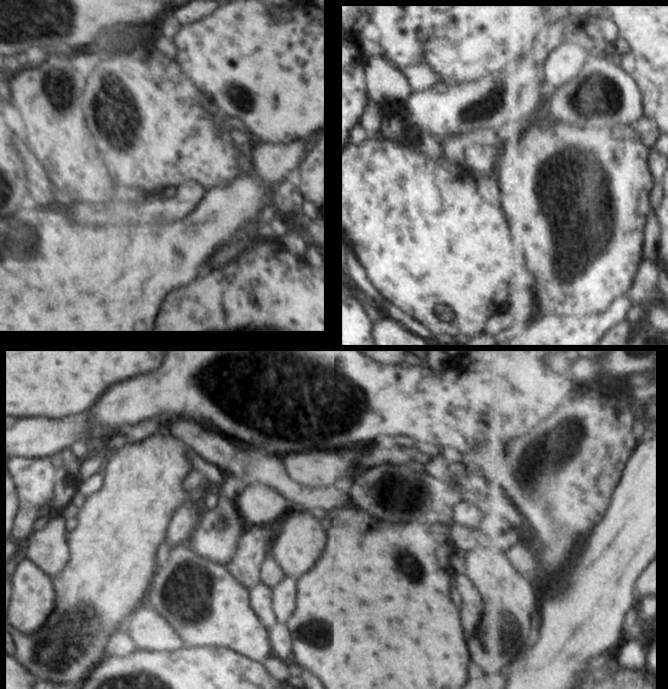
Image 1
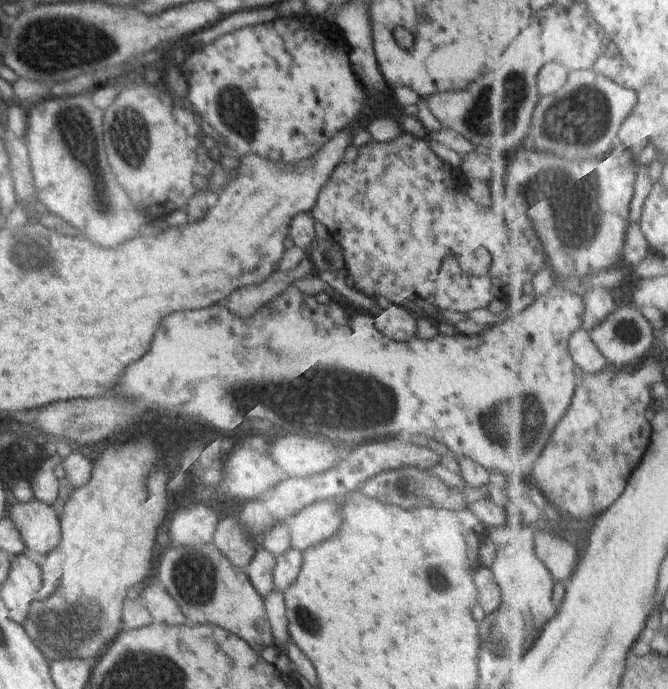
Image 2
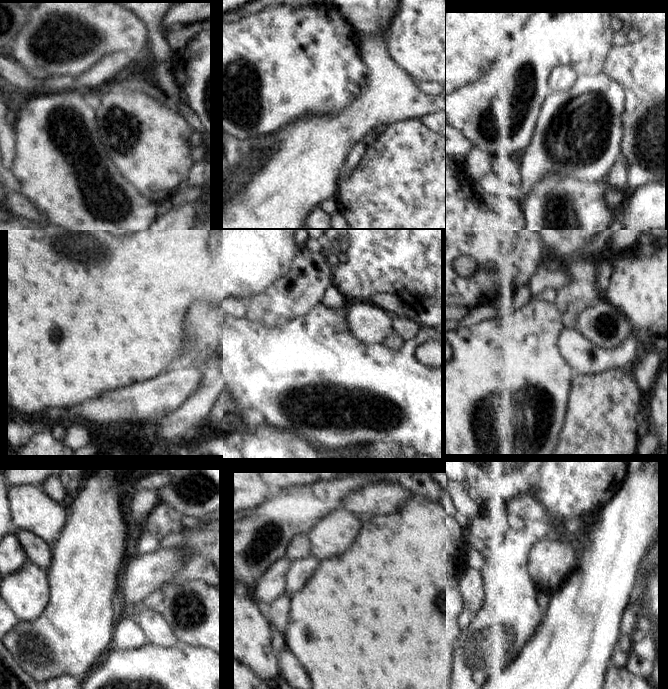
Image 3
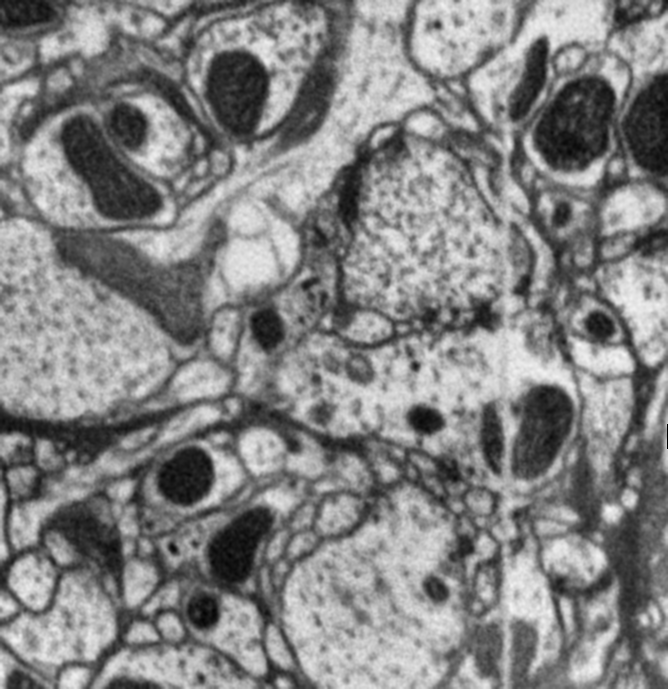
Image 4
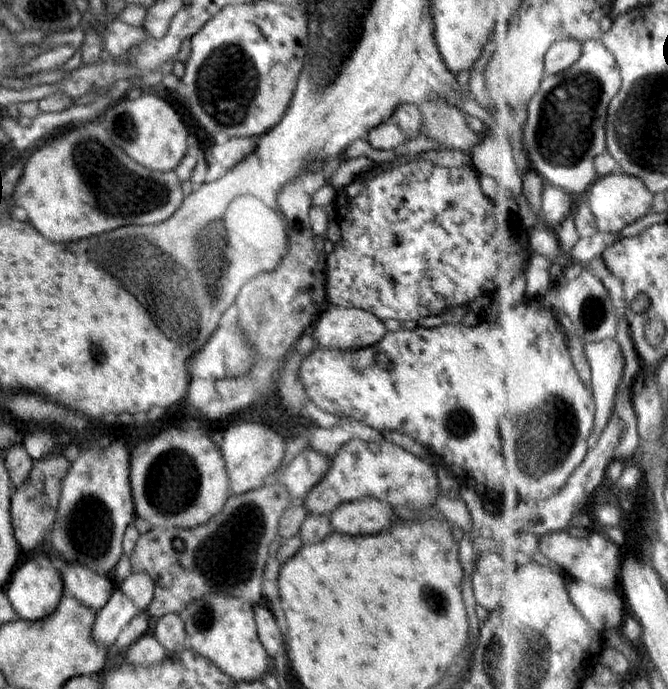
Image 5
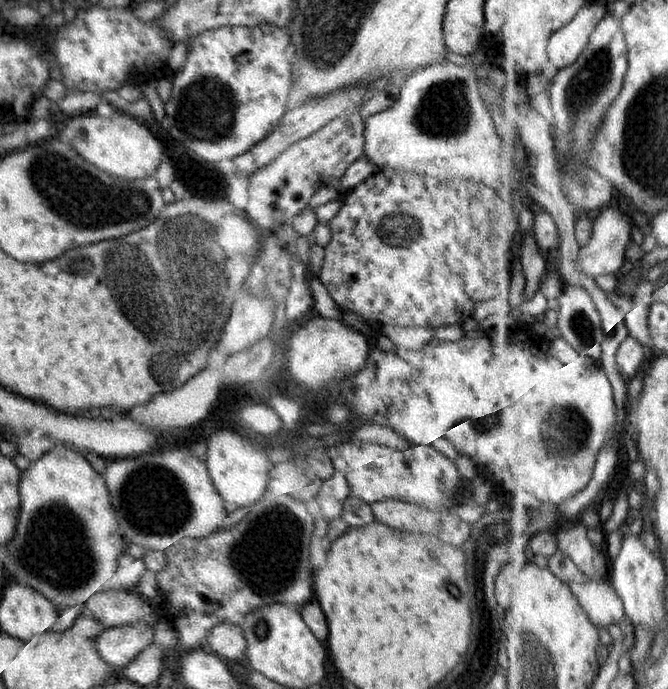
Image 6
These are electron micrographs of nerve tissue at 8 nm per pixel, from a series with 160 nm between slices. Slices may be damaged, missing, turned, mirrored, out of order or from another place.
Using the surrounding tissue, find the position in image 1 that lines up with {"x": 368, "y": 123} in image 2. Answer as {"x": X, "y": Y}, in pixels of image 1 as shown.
{"x": 380, "y": 114}

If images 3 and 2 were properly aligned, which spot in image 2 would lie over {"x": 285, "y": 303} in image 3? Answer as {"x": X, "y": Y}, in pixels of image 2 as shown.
{"x": 281, "y": 312}

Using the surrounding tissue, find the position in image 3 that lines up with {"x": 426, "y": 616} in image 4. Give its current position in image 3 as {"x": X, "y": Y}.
{"x": 437, "y": 629}

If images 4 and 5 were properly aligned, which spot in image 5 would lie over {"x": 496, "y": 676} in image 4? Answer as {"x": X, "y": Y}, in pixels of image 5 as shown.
{"x": 497, "y": 680}

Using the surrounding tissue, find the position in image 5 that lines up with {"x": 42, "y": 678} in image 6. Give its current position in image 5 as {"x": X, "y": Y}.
{"x": 35, "y": 674}

